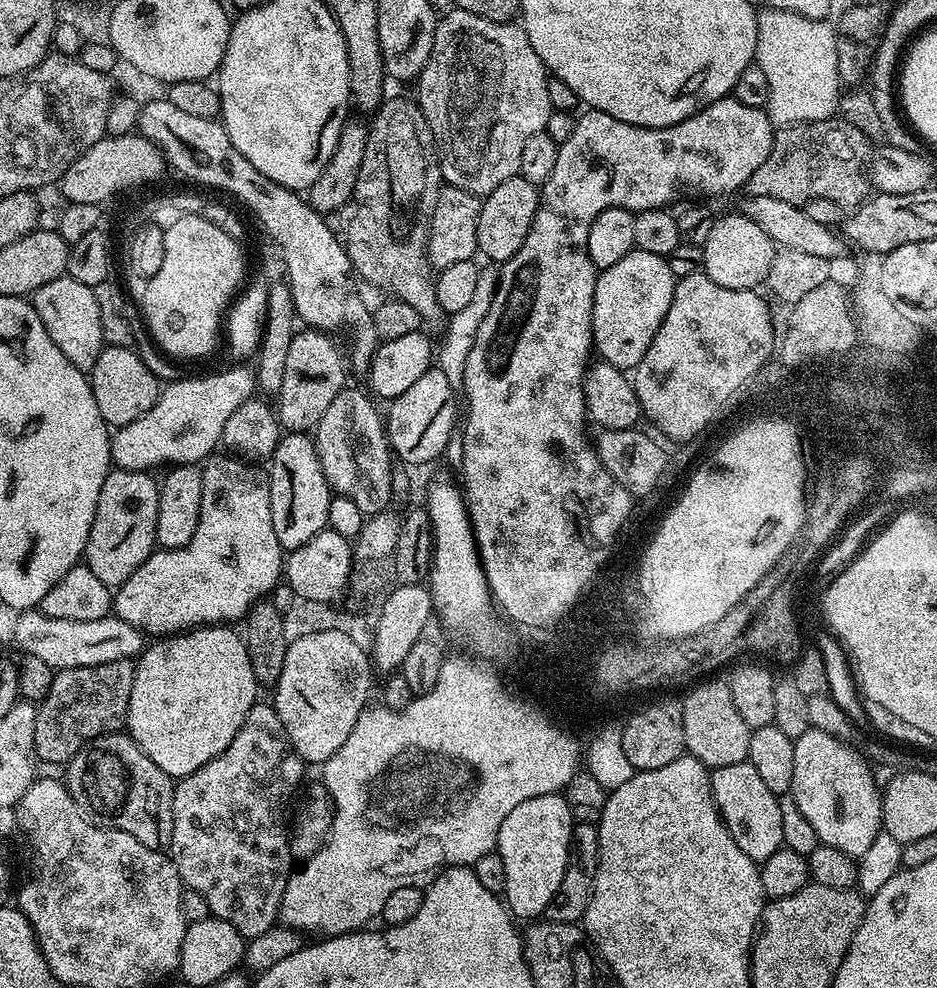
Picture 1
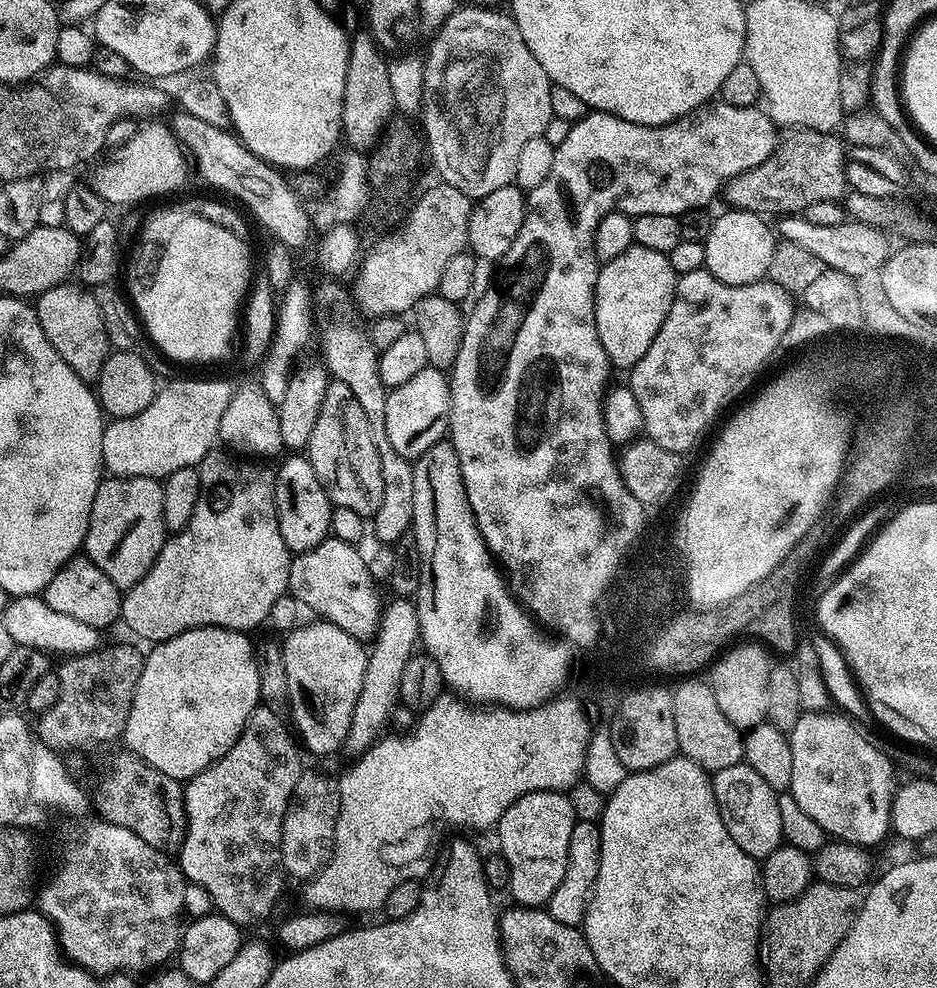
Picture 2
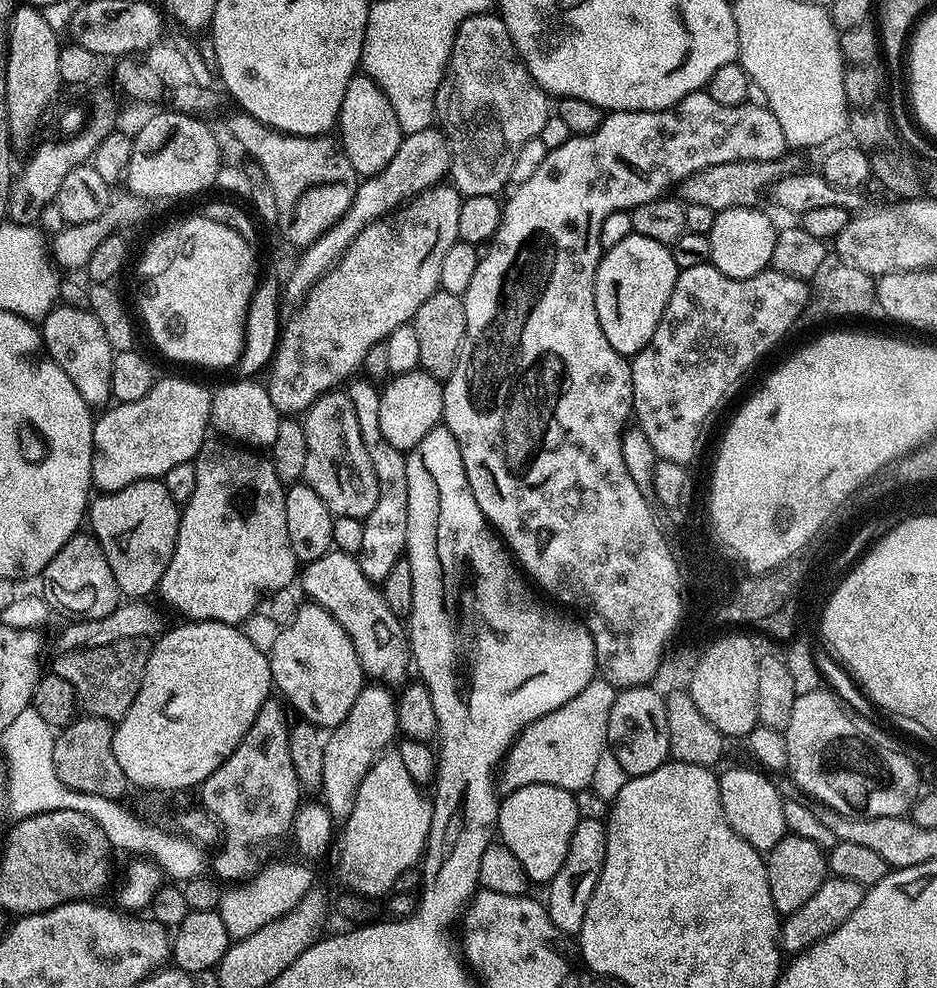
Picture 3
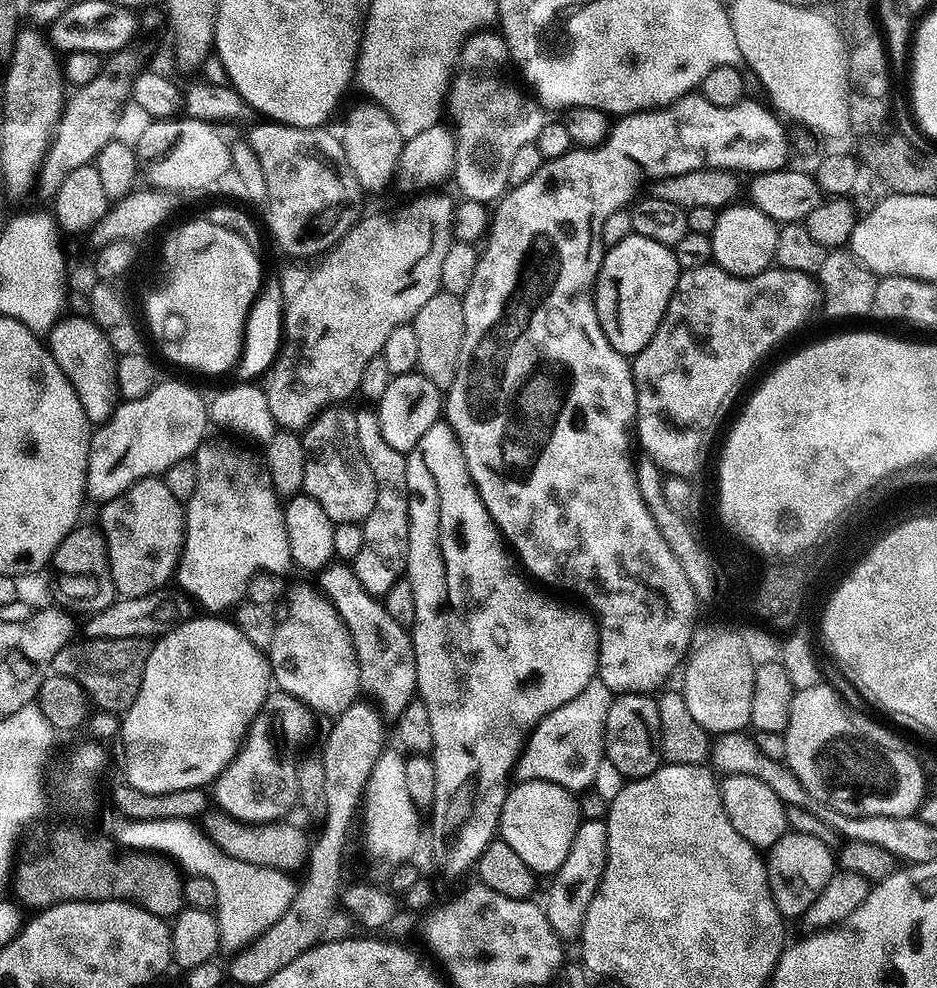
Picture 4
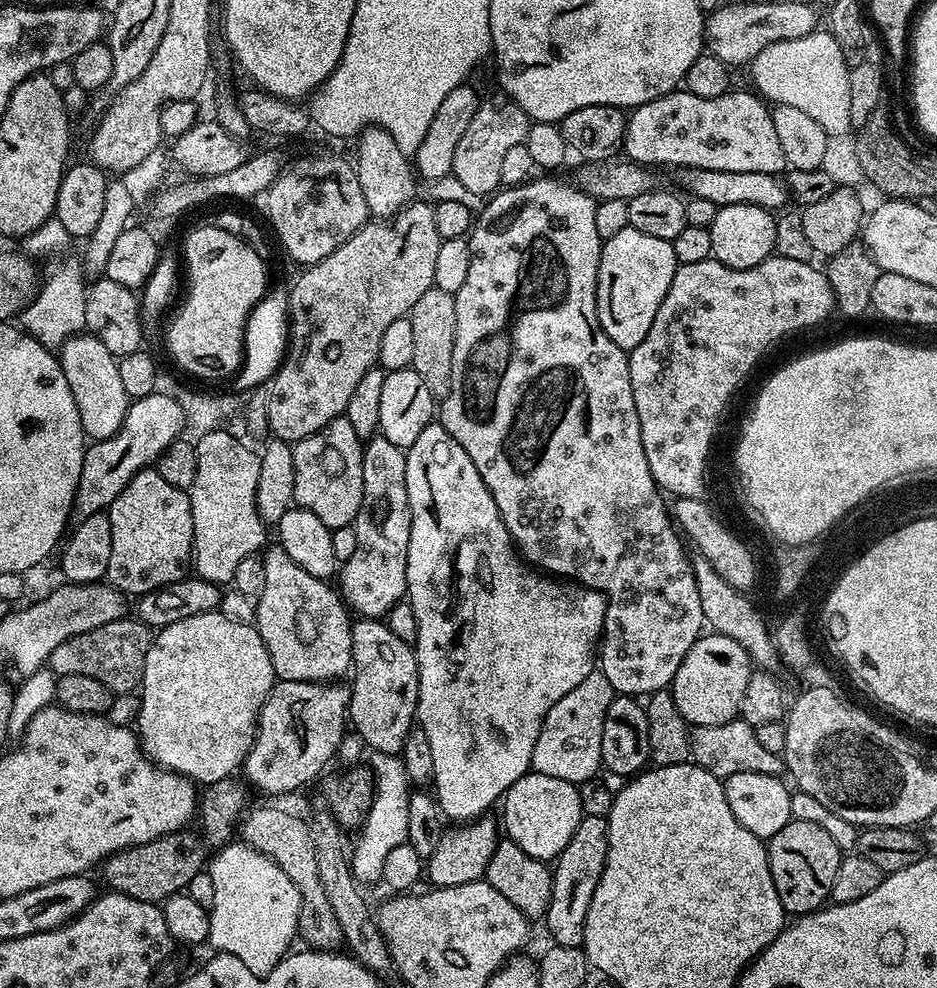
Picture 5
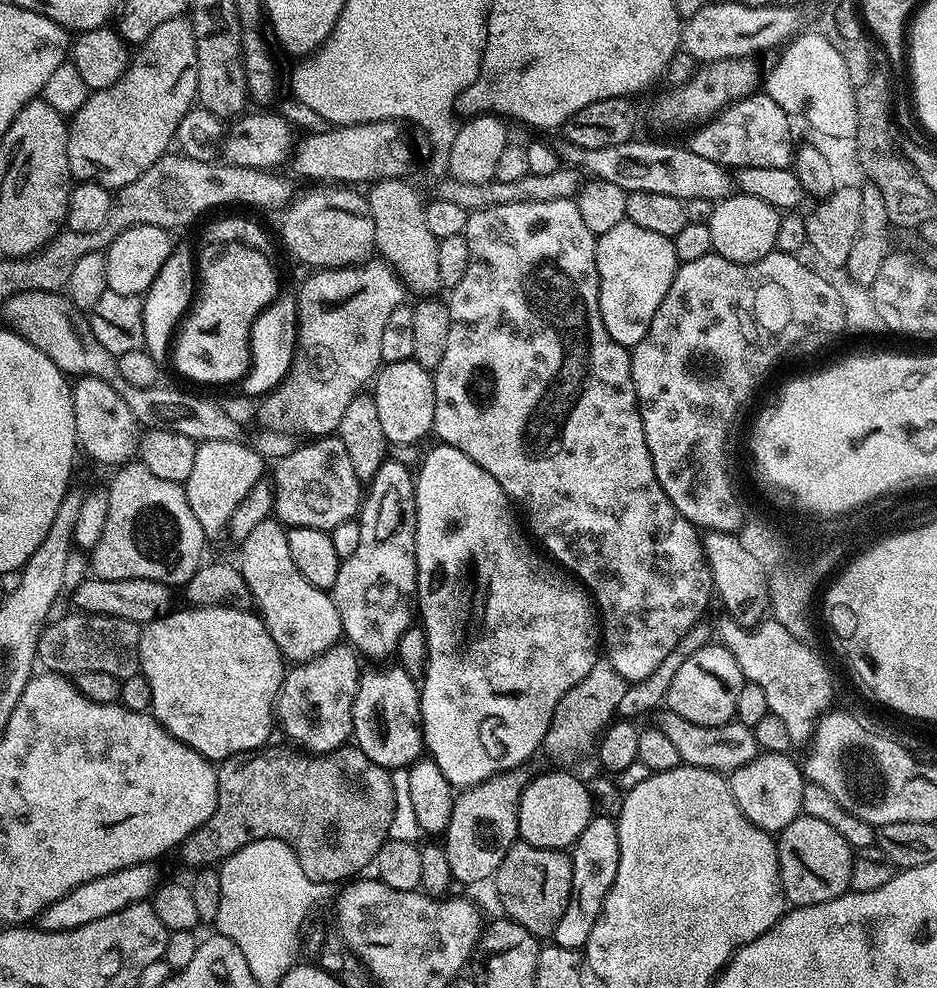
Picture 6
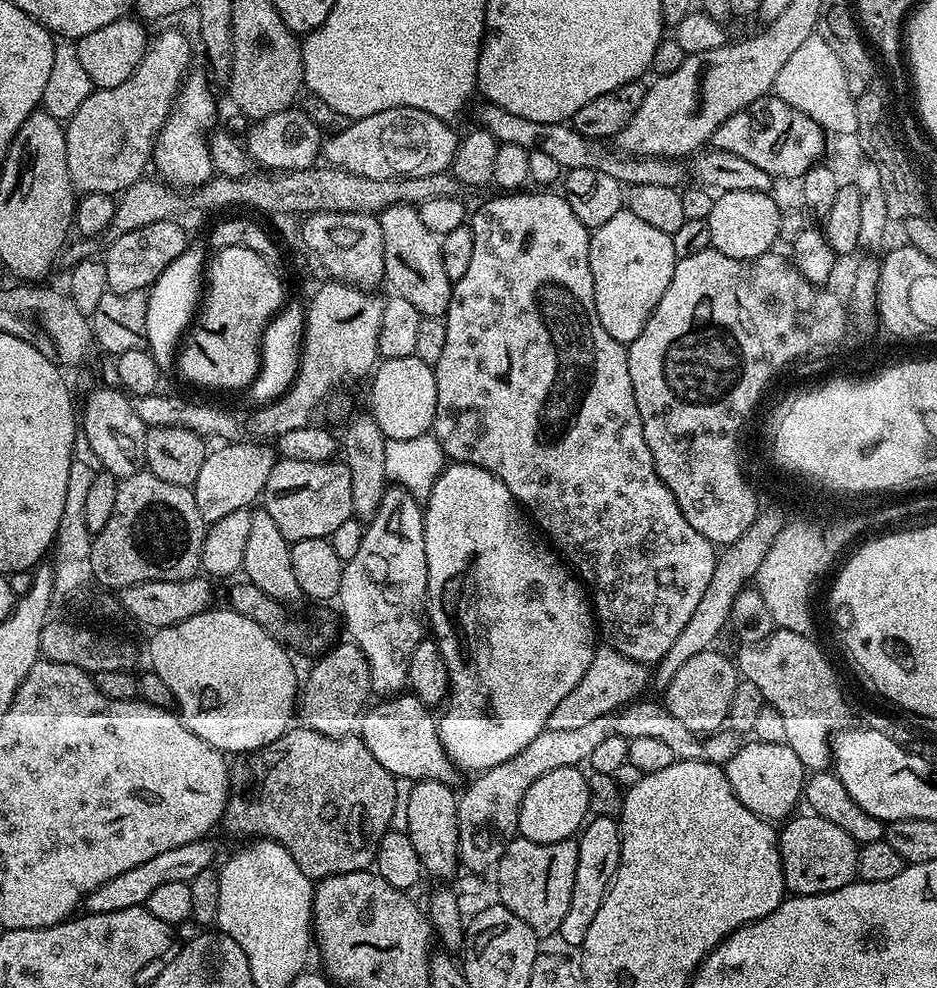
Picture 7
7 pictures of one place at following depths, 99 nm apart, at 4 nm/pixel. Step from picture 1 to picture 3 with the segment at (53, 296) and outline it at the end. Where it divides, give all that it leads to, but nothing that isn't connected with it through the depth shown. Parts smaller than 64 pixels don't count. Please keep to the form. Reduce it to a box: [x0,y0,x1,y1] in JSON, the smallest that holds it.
[42,304,114,406]

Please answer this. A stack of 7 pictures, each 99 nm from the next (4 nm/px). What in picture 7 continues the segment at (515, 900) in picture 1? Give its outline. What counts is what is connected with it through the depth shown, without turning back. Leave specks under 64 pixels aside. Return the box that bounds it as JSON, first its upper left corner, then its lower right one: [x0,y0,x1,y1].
[519,767,590,842]

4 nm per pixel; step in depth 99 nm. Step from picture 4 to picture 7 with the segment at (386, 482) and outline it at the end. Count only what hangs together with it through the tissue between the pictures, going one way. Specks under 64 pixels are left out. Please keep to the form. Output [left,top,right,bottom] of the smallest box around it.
[338,486,428,698]

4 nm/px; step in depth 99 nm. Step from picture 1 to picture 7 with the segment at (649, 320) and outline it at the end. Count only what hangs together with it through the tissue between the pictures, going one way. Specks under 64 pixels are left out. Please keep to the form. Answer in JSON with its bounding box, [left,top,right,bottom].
[588,210,676,346]

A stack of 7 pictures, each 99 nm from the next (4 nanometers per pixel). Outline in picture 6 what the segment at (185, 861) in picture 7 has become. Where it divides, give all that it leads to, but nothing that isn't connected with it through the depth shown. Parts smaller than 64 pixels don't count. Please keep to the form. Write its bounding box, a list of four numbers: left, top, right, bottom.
[34,862,162,932]

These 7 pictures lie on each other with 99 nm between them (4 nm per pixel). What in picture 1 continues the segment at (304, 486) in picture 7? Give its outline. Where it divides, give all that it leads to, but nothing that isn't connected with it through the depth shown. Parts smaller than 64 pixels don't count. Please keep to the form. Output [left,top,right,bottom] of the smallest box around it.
[314,386,394,517]

